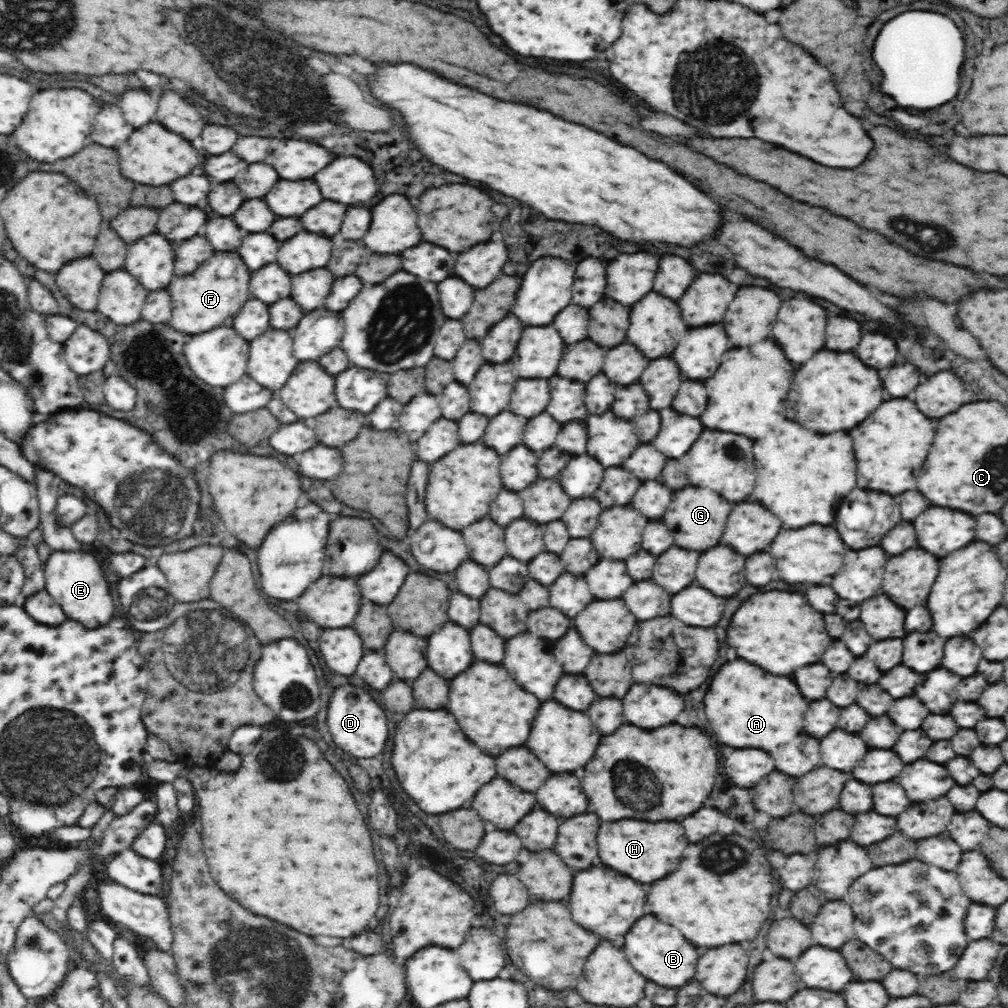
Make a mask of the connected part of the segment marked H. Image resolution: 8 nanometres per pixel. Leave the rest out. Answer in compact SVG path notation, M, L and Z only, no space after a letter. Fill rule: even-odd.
M620 820L598 828L598 854L602 864L642 882L654 882L678 868L688 840L678 822L642 822L642 820Z

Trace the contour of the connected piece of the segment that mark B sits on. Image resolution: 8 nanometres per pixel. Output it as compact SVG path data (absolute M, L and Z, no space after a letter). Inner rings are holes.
M642 916L630 928L630 934L626 934L624 952L638 972L642 972L648 980L666 988L688 984L694 978L696 962L700 958L696 946L690 946L690 942L686 942L686 938L678 930L666 926L664 922L658 922L654 916Z

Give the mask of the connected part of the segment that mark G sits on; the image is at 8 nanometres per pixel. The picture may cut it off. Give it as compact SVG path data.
M684 488L674 494L672 504L668 506L666 514L662 516L662 522L670 528L676 546L686 550L698 550L704 552L712 546L716 546L724 534L728 514L732 510L732 504L722 500L722 496L714 494L712 490L698 490L698 488Z

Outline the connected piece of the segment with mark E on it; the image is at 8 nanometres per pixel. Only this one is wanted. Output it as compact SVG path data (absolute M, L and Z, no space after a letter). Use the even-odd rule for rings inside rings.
M55 551L44 566L44 588L62 607L68 619L77 621L87 629L105 628L113 621L116 616L114 598L110 596L110 588L100 564L90 554L79 551Z

